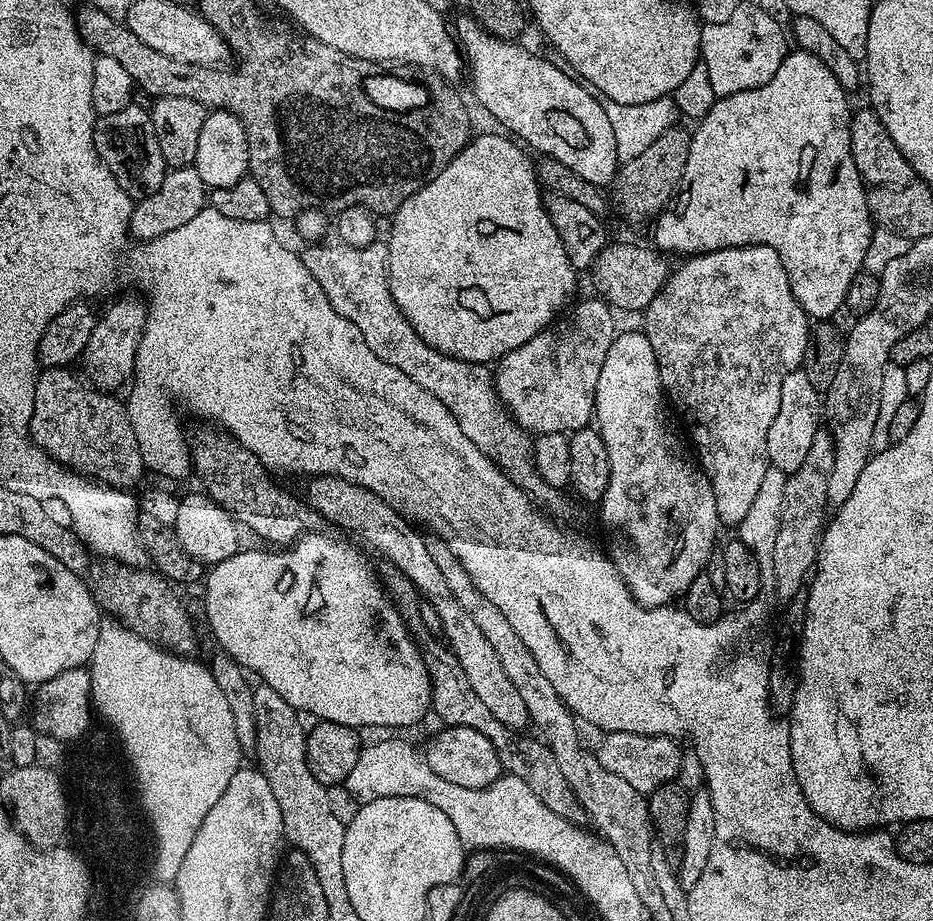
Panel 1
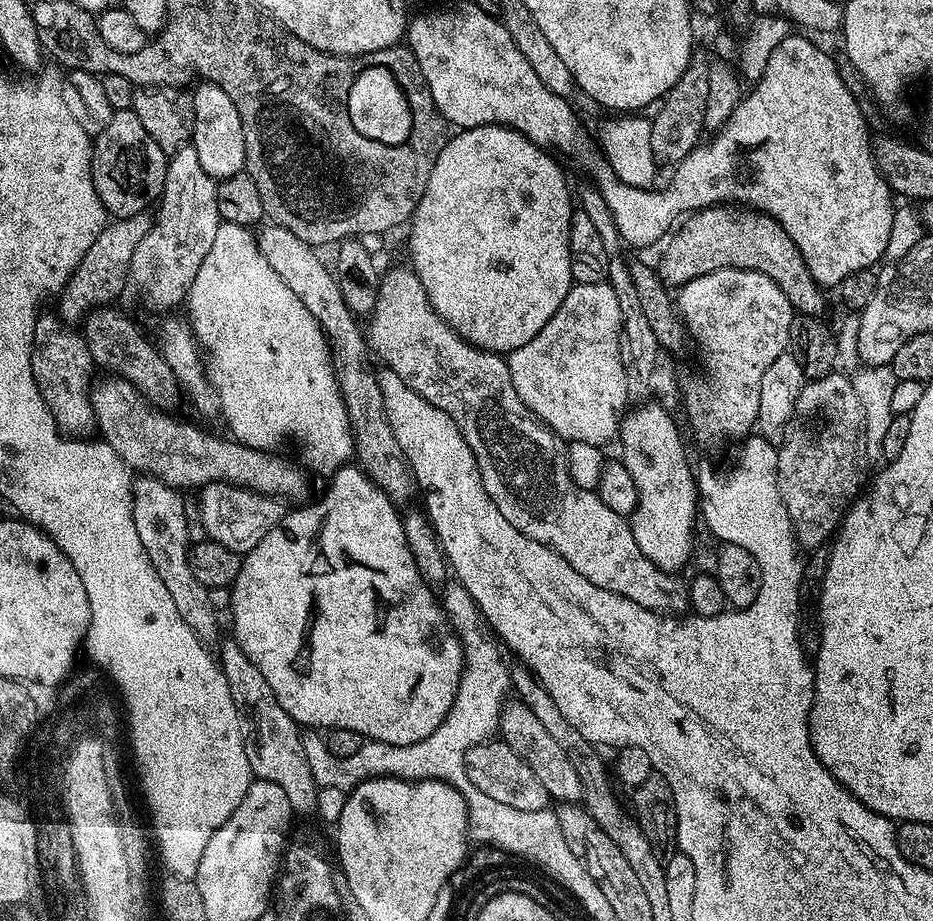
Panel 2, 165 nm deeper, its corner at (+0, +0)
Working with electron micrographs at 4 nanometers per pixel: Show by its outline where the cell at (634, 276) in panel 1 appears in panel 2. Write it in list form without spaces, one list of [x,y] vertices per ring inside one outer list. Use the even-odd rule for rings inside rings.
[[[732,204],[702,208],[691,213],[671,233],[667,244],[668,249],[665,250],[660,264],[658,263],[658,271],[660,279],[669,286],[682,286],[714,270],[745,268],[766,274],[766,278],[770,278],[780,287],[782,294],[786,294],[786,298],[799,315],[825,315],[825,289],[810,272],[806,253],[798,250],[794,238],[790,238],[783,226],[767,212]]]

